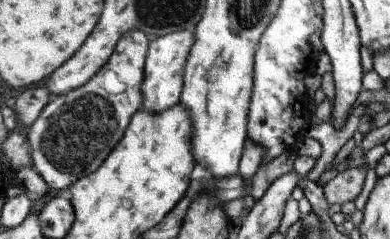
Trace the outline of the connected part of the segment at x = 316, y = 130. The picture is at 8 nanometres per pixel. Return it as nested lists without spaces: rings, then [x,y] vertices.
[[[359,104],[355,106],[347,118],[345,124],[341,128],[333,128],[330,123],[310,124],[308,128],[308,137],[319,142],[321,146],[321,154],[315,161],[313,168],[307,174],[307,180],[316,183],[317,178],[323,173],[323,170],[331,167],[334,157],[340,148],[349,140],[353,138],[353,133],[357,127],[357,120],[361,118],[365,105]]]

